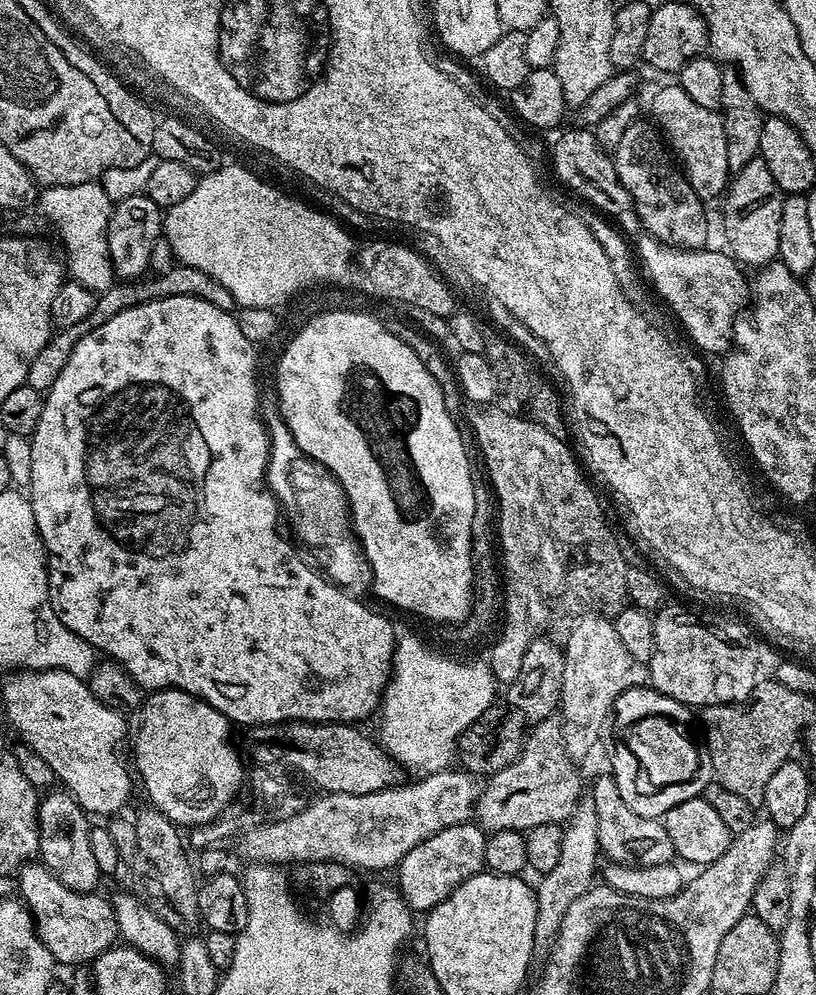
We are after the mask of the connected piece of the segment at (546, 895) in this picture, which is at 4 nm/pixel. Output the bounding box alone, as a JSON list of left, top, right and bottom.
[534,798,601,953]

